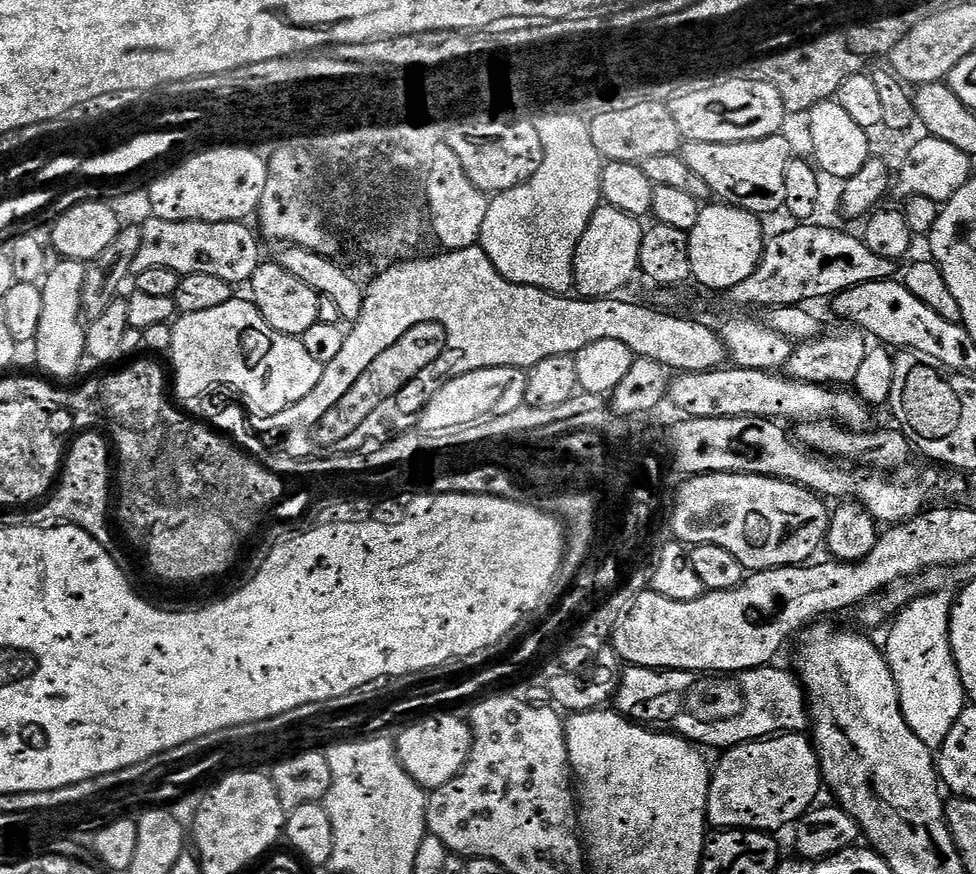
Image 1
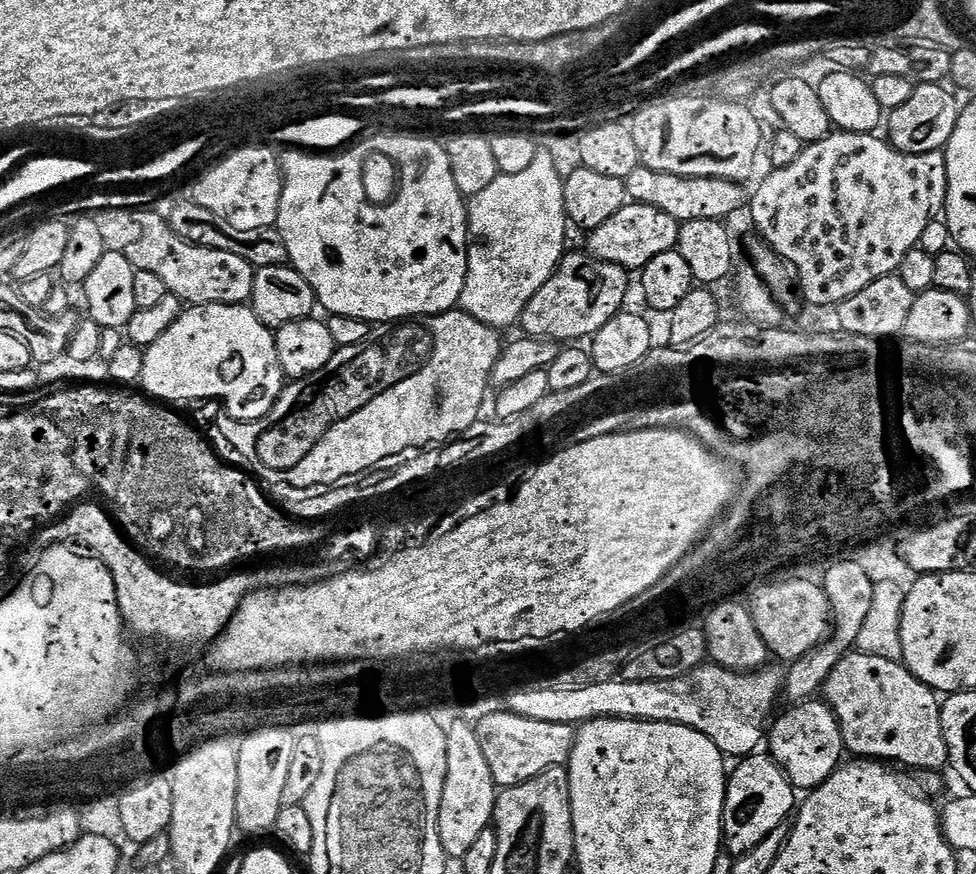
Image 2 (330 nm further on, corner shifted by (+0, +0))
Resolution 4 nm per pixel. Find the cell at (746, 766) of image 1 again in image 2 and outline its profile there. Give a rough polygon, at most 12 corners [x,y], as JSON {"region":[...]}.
{"region":[[823,699],[797,703],[766,748],[793,788],[814,789],[846,756]]}

